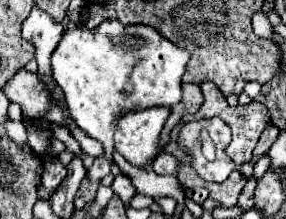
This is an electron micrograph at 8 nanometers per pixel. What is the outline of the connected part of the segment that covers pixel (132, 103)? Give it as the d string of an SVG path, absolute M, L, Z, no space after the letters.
M104 21L96 29L78 25L74 31L62 35L62 41L52 53L54 79L66 95L78 127L104 145L104 155L96 157L94 165L88 169L90 181L100 181L110 173L116 123L126 111L172 107L182 99L182 75L188 57L190 55L172 41L146 25Z

